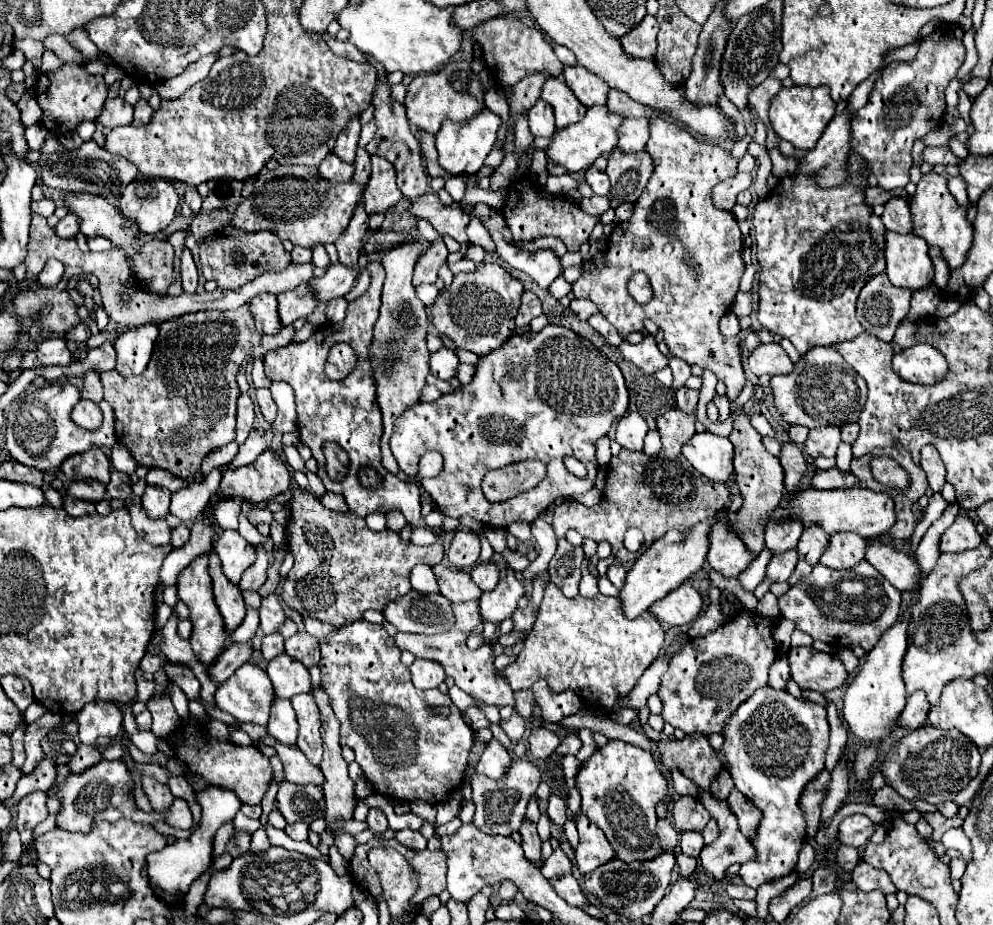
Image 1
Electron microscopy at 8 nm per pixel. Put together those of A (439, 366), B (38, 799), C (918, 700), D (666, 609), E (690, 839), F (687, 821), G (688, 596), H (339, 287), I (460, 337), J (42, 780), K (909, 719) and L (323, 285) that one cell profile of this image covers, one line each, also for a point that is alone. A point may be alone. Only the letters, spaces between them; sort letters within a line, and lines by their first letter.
A
B
C K
D G
E
F
H L
I
J

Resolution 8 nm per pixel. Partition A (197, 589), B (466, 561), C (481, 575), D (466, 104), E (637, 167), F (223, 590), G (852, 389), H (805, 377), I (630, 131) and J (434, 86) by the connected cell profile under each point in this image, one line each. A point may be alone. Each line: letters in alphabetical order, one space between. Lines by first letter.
A
B
C
D J
E
F
G H
I

